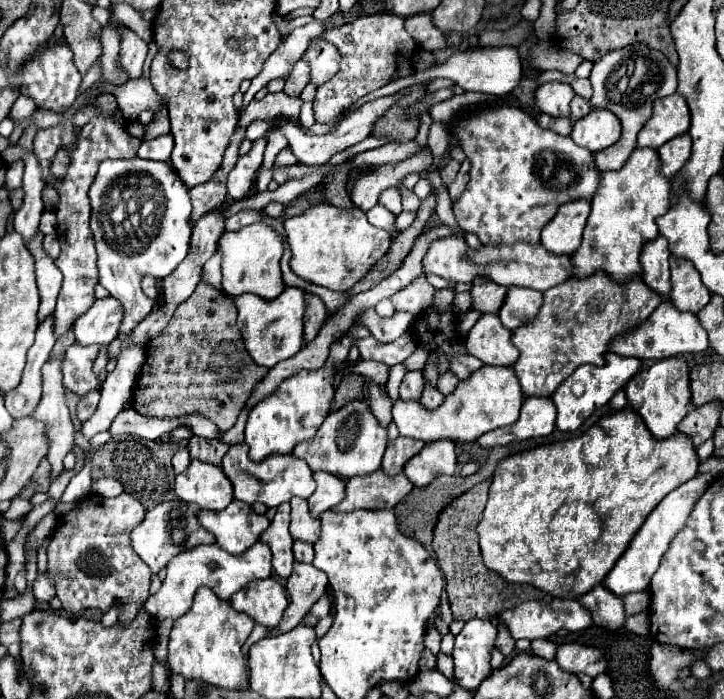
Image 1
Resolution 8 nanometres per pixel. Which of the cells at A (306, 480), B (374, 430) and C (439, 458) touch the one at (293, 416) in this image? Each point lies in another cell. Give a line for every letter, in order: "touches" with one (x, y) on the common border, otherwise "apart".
A: touches (263, 459)
B: touches (314, 436)
C: apart

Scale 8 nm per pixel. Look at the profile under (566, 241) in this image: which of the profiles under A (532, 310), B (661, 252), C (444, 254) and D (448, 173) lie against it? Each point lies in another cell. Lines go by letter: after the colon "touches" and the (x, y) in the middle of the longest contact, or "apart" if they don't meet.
A: apart
B: apart
C: touches (553, 251)
D: apart

